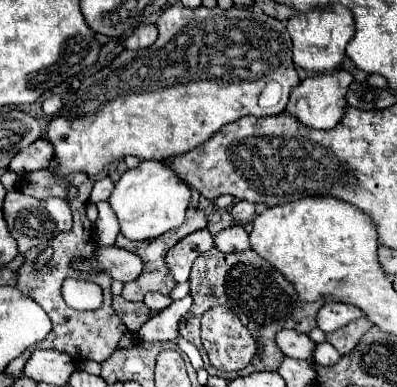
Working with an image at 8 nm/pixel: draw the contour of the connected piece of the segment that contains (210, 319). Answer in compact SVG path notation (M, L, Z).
M212 307L202 315L202 345L208 353L210 363L220 371L238 371L244 369L250 359L256 355L258 345L252 333L240 323L240 319L228 307Z

